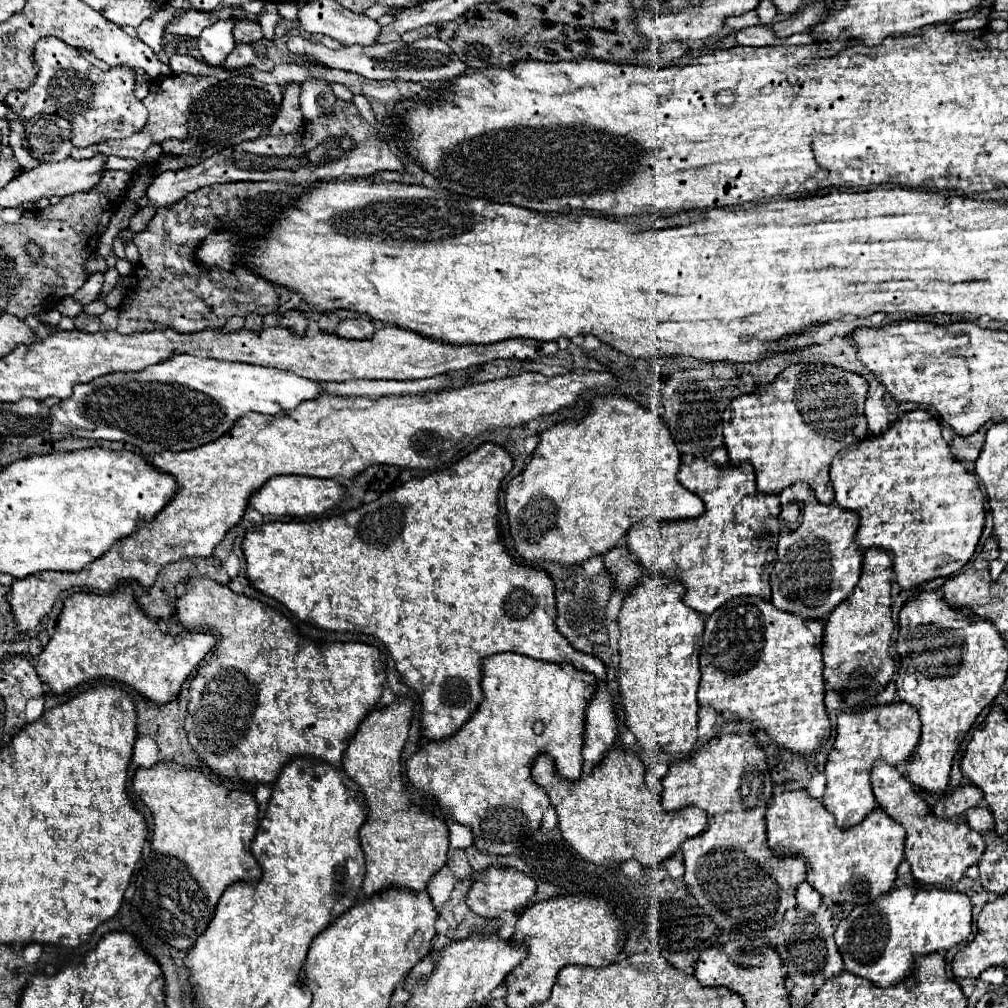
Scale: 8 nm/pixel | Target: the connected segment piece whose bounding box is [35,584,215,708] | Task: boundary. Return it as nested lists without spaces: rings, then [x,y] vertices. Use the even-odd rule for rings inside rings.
[[[123,584],[109,594],[95,594],[95,592],[75,592],[63,604],[61,616],[55,626],[55,634],[43,652],[37,658],[35,670],[39,678],[49,686],[49,692],[59,696],[69,692],[71,688],[89,682],[89,680],[115,680],[131,686],[143,698],[147,698],[157,708],[163,708],[171,700],[177,698],[181,684],[187,676],[205,660],[207,652],[215,646],[215,636],[201,634],[201,632],[183,632],[181,636],[161,634],[157,622],[151,622],[135,604],[133,590]]]

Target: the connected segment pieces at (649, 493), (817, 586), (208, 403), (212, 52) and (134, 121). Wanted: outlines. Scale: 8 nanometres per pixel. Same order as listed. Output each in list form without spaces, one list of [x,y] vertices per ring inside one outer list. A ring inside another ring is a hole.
[[[597,396],[587,418],[575,424],[555,424],[541,432],[529,466],[509,482],[505,504],[517,554],[531,564],[555,562],[559,566],[573,566],[607,554],[621,544],[633,524],[649,516],[665,524],[699,518],[705,512],[705,504],[697,494],[677,482],[679,466],[681,456],[661,416],[629,398]]]
[[[791,486],[781,498],[801,500],[803,520],[793,532],[779,536],[777,562],[771,572],[771,604],[783,612],[825,622],[831,610],[845,602],[859,582],[863,564],[863,554],[855,546],[859,516],[837,504],[819,504],[807,486]]]
[[[179,354],[171,360],[163,360],[145,368],[143,372],[131,374],[115,374],[103,376],[99,380],[77,384],[73,394],[67,400],[61,400],[57,406],[51,408],[51,426],[45,434],[53,440],[59,438],[101,438],[101,440],[123,440],[137,446],[145,456],[159,454],[165,450],[181,452],[191,450],[203,444],[209,444],[223,434],[227,434],[235,422],[249,414],[279,414],[281,410],[291,410],[303,400],[321,396],[321,384],[303,376],[297,376],[291,370],[281,368],[265,368],[245,362],[219,362],[213,358],[199,358],[191,354]]]
[[[219,20],[213,26],[207,26],[199,40],[199,50],[203,54],[203,58],[207,60],[209,66],[221,66],[223,60],[231,54],[231,50],[235,48],[235,38],[233,38],[233,28],[235,22],[233,20]]]
[[[47,36],[37,42],[35,66],[37,76],[33,84],[27,90],[9,92],[5,102],[21,118],[33,118],[35,114],[59,114],[71,120],[71,142],[75,146],[89,146],[109,138],[129,138],[147,122],[147,110],[133,94],[137,78],[135,68],[113,66],[109,70],[99,70],[89,64],[76,48],[67,46],[55,36]]]

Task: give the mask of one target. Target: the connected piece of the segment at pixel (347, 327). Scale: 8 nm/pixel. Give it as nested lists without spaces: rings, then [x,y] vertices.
[[[347,318],[341,320],[335,328],[335,334],[339,334],[341,338],[355,338],[355,340],[371,338],[373,332],[375,332],[375,324],[369,318]]]

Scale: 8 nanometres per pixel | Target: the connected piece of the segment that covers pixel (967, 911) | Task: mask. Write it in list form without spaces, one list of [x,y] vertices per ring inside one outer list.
[[[899,886],[887,896],[871,904],[861,904],[851,910],[847,920],[843,920],[835,930],[835,942],[839,946],[845,970],[873,982],[879,988],[887,988],[911,976],[915,960],[933,952],[945,954],[949,948],[963,944],[971,934],[971,900],[961,892],[939,890],[939,888],[913,888]]]

